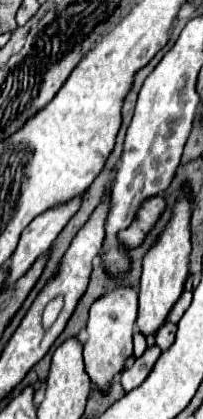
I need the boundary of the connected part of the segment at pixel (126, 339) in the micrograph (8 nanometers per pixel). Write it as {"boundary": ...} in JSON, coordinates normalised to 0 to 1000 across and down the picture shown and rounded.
{"boundary":[[[567,680],[547,695],[507,699],[438,742],[438,766],[419,780],[419,881],[448,900],[448,914],[478,928],[527,933],[567,890],[606,885],[616,857],[655,842],[655,771],[675,757],[675,699],[645,680]]]}

